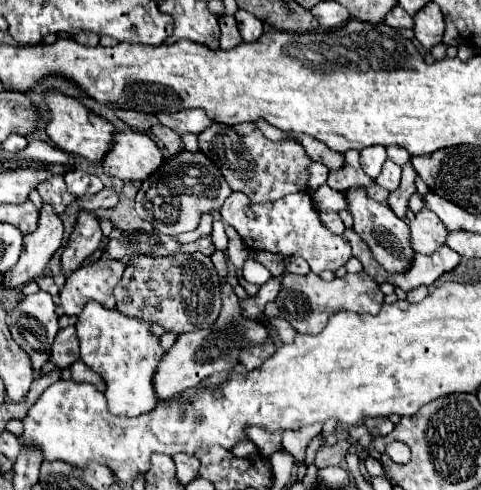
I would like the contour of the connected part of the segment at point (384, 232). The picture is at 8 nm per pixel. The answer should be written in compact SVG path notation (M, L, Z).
M351 187L349 191L345 191L345 197L347 197L347 211L355 219L353 231L371 247L375 259L391 273L405 271L413 259L407 223L403 219L399 219L387 203L379 203L379 201L371 199L363 187Z

